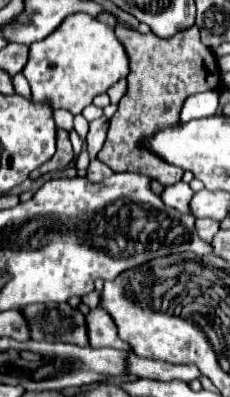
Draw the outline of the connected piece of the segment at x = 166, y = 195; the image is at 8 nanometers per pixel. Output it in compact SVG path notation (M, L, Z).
M180 181L180 183L176 183L176 185L166 187L166 189L162 191L160 199L162 199L168 207L174 207L174 209L178 209L178 211L182 211L182 213L190 213L190 199L192 199L192 195L194 195L194 191L190 189L190 185L184 183L184 181Z

